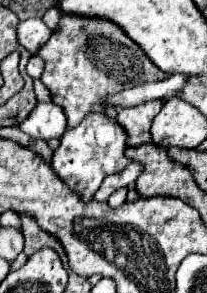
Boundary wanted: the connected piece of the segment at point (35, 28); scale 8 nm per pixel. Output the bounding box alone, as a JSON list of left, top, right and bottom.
[17,18,51,54]

